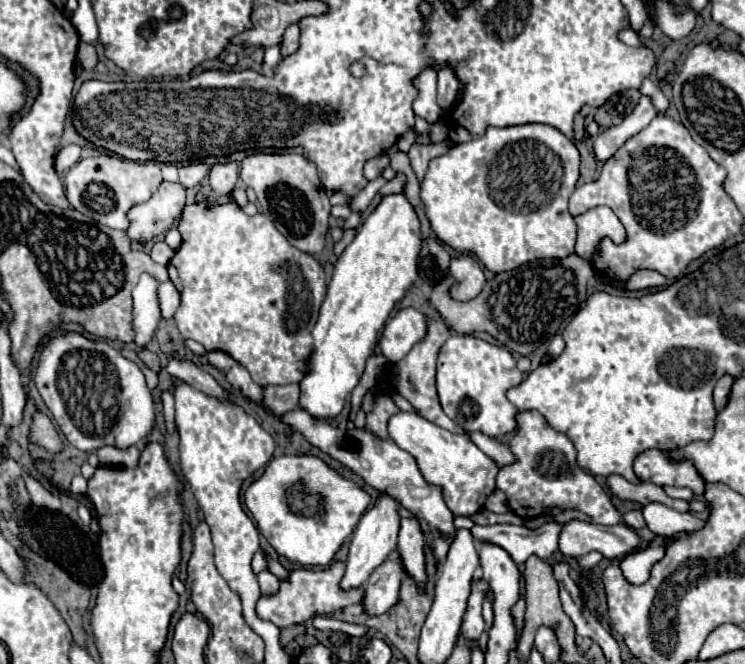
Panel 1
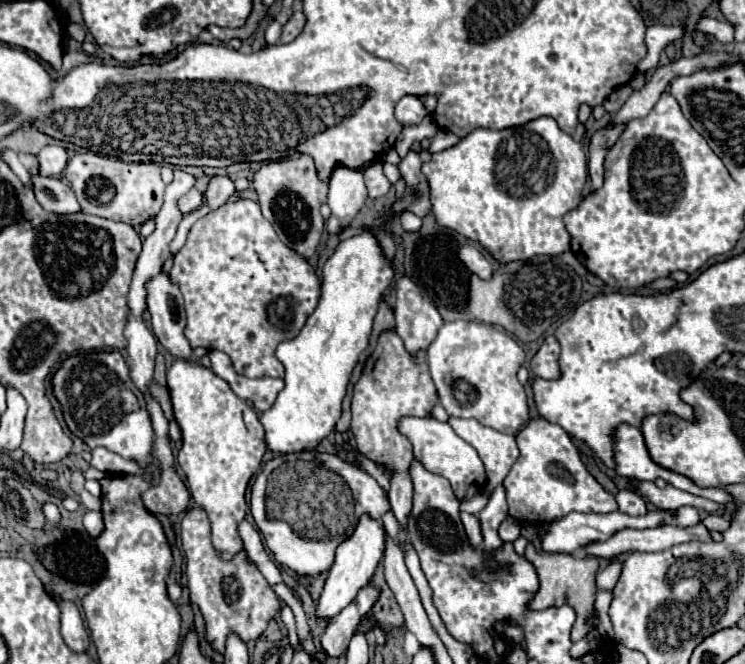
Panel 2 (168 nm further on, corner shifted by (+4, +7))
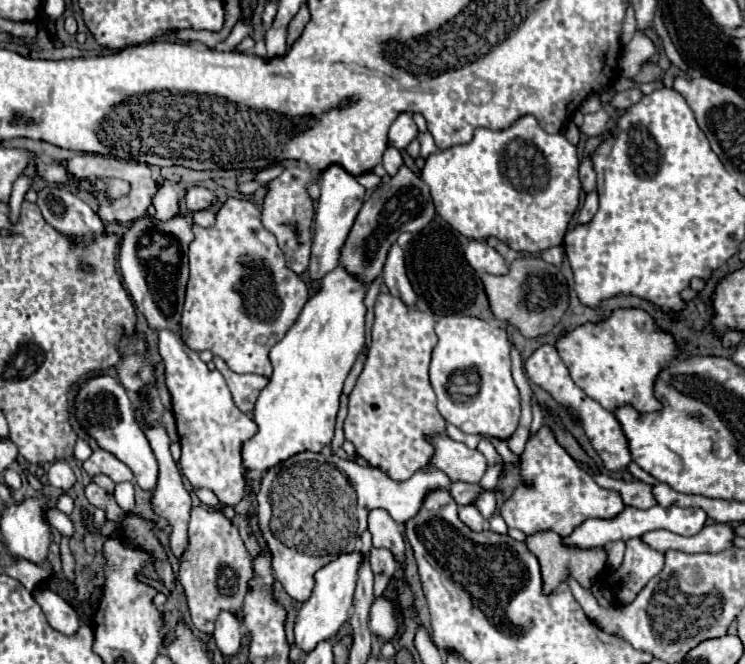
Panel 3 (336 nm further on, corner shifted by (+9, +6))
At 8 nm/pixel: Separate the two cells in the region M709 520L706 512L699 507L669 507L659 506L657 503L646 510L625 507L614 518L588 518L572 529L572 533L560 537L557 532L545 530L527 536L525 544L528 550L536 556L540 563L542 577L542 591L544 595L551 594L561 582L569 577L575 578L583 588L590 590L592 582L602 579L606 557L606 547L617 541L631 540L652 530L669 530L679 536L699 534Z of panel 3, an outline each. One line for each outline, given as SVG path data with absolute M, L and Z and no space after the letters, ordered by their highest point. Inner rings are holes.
M657 503L646 510L638 508L625 507L614 518L588 518L572 529L572 533L563 536L563 545L567 547L576 547L581 550L599 549L606 550L609 544L617 541L631 540L642 536L644 533L652 530L669 530L679 536L692 536L699 534L700 530L709 520L706 512L699 507L680 507L672 505L669 507L659 506Z
M552 530L528 535L525 544L540 563L544 595L551 594L561 582L567 581L569 577L575 578L580 586L590 590L592 582L602 579L604 576L607 557L605 550L602 548L581 550L576 547L564 546L562 537Z

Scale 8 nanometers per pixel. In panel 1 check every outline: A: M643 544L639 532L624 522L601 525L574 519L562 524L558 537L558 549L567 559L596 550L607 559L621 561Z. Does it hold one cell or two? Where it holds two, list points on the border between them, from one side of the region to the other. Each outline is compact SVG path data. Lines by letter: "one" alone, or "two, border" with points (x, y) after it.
A: one

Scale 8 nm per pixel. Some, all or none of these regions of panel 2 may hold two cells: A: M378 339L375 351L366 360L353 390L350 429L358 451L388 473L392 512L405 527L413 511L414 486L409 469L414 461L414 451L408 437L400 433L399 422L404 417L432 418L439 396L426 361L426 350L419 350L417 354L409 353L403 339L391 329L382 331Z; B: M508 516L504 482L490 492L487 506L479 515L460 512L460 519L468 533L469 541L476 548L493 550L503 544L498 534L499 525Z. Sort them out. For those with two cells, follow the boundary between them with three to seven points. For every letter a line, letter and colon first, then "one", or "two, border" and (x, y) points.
A: one
B: two, border (478, 515), (483, 540), (482, 548)

